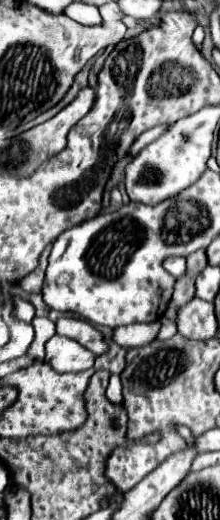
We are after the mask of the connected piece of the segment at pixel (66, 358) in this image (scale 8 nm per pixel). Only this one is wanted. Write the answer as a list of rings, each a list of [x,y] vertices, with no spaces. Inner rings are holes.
[[[52,336],[46,342],[46,362],[56,372],[82,372],[94,365],[96,356],[66,336]]]

